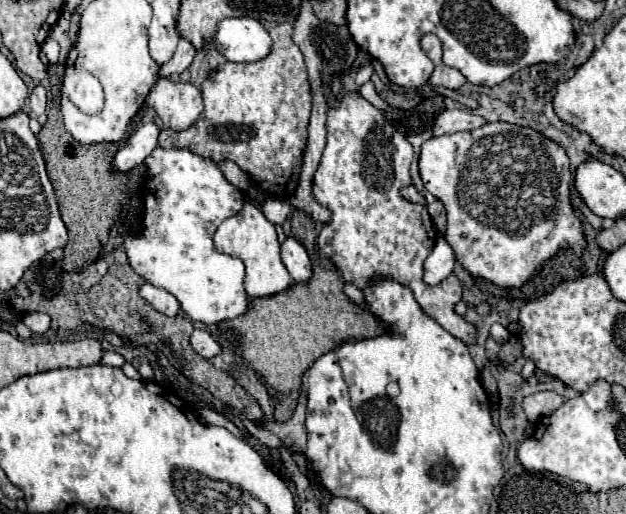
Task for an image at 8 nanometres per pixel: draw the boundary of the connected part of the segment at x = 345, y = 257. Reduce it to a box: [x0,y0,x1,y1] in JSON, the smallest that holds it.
[313,93,477,345]

